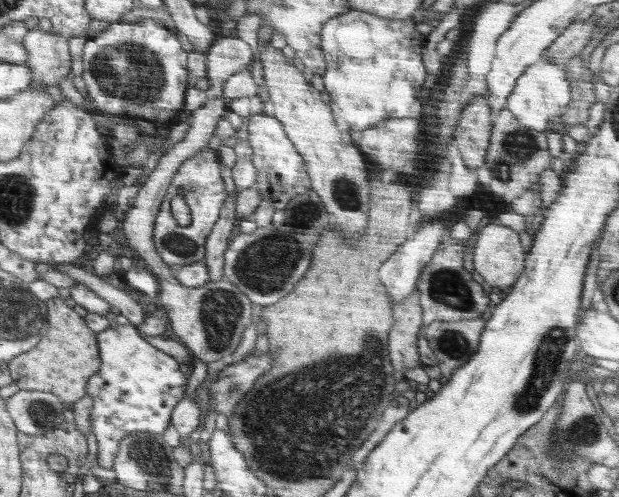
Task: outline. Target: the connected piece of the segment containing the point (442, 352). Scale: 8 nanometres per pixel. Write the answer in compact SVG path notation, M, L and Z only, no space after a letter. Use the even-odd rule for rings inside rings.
M486 318L476 320L435 320L426 326L426 340L448 379L478 350Z

